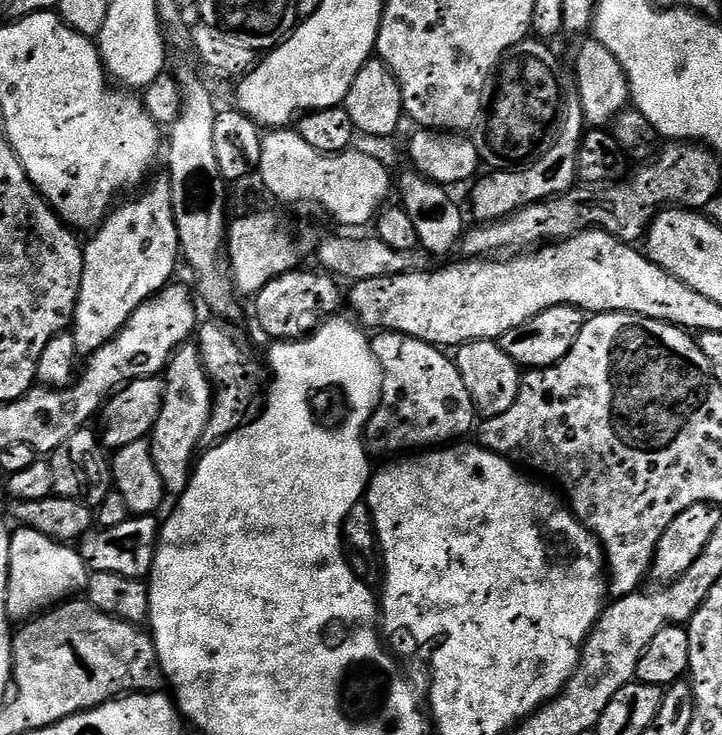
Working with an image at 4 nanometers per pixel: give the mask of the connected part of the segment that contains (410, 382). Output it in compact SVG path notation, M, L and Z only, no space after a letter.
M380 332L371 337L370 343L376 361L380 364L380 402L364 430L364 442L373 457L432 450L467 437L464 435L471 428L473 431L478 420L476 408L470 402L470 394L462 382L462 374L458 374L455 363L449 357L447 360L444 357L447 355L441 349L397 332Z

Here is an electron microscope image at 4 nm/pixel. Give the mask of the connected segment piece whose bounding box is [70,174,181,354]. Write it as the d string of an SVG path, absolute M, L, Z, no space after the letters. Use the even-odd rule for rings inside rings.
M160 174L154 180L147 185L148 192L133 195L129 204L113 207L104 223L91 233L92 241L83 245L82 286L70 325L77 353L91 354L110 342L124 329L138 306L173 283L176 260L181 255L172 191L167 175Z

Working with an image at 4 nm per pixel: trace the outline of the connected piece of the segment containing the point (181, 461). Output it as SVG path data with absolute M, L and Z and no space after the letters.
M189 342L176 349L176 353L168 360L168 367L162 373L162 383L164 405L158 414L158 422L152 428L152 457L154 466L158 466L158 475L162 477L165 493L169 497L179 498L192 477L196 448L201 447L200 439L210 418L214 395L212 382L202 366L200 349L195 343Z

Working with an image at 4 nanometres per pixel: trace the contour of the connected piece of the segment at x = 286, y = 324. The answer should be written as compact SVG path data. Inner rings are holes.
M297 270L275 276L270 282L266 282L266 286L262 286L262 290L254 297L256 320L266 335L273 336L273 341L287 342L311 336L323 321L339 309L336 307L339 306L340 300L342 304L342 292L340 296L339 288L341 285L337 277L323 270L304 271Z

